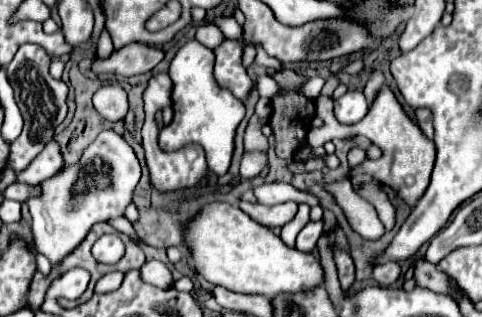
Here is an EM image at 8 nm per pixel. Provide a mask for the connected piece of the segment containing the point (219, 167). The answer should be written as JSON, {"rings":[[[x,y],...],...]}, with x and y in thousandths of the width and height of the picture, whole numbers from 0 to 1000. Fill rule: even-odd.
{"rings":[[[390,129],[373,148],[353,202],[353,246],[361,262],[355,300],[361,375],[332,407],[328,457],[353,476],[378,470],[394,451],[415,457],[427,483],[432,533],[448,552],[465,552],[481,508],[490,407],[510,356],[506,325],[444,256],[444,161],[415,129]]]}

